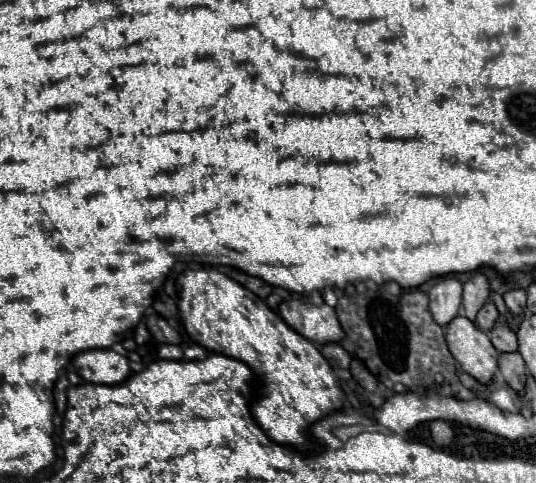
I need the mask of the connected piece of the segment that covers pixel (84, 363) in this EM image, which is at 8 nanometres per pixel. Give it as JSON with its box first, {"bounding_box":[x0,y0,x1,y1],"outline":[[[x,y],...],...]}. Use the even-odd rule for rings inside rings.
{"bounding_box":[72,350,130,384],"outline":[[[86,350],[72,358],[82,380],[92,384],[120,384],[130,376],[130,362],[126,356],[110,350]]]}

